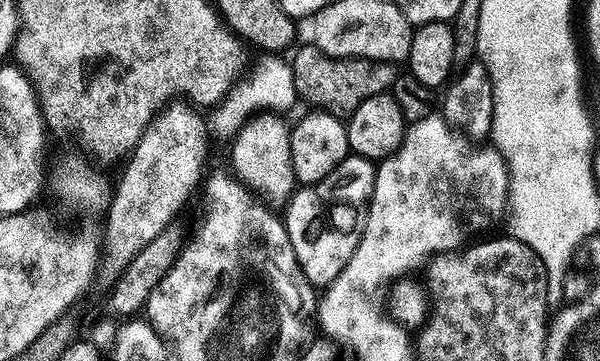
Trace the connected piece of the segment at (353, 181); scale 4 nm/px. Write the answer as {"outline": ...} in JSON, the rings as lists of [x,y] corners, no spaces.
{"outline":[[[350,154],[335,166],[335,170],[331,170],[331,174],[327,174],[327,178],[298,187],[289,199],[283,212],[285,229],[291,238],[295,258],[310,284],[327,286],[335,282],[351,254],[355,254],[376,177],[374,161]]]}

